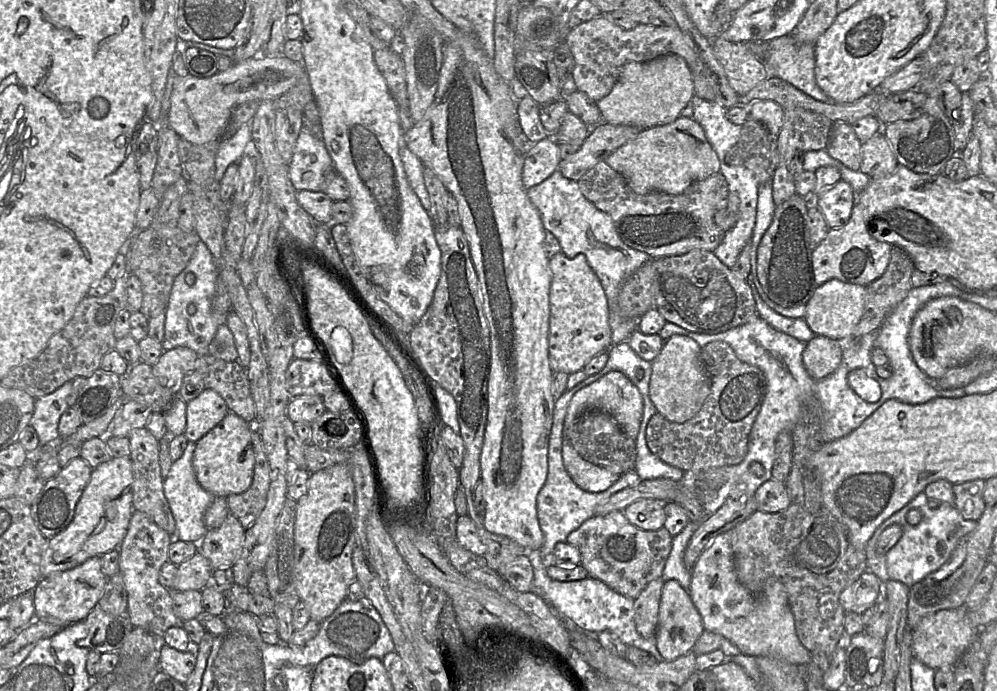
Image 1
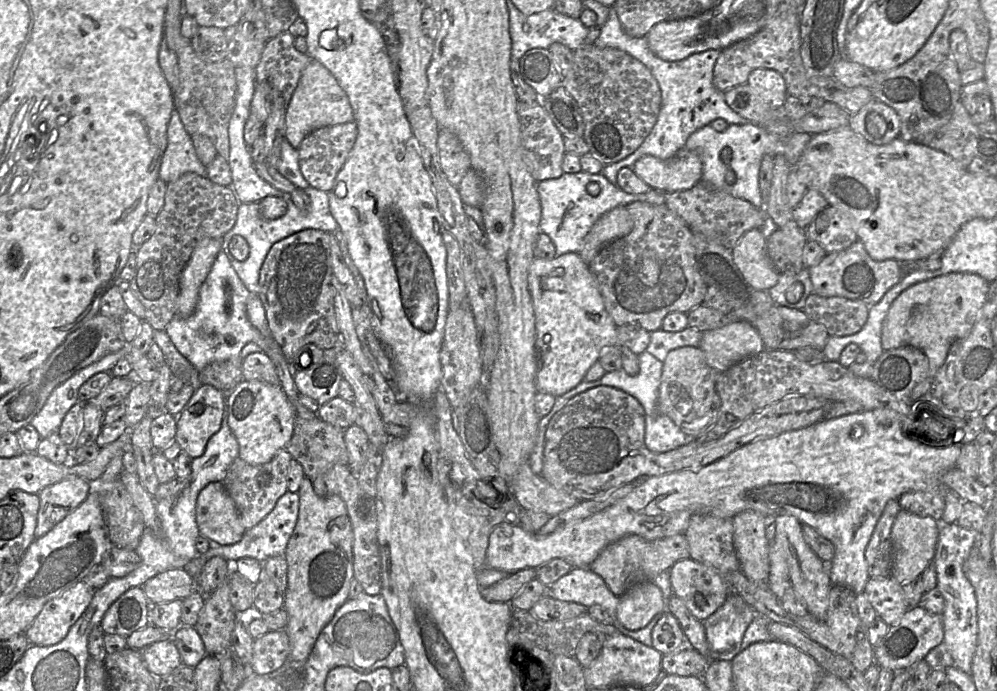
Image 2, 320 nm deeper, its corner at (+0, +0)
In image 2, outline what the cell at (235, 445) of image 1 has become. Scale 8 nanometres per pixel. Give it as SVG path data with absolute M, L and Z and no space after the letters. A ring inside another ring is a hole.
M242 381L231 392L224 393L227 422L239 444L238 458L250 465L269 462L290 441L297 417L294 404L280 385L262 381Z

